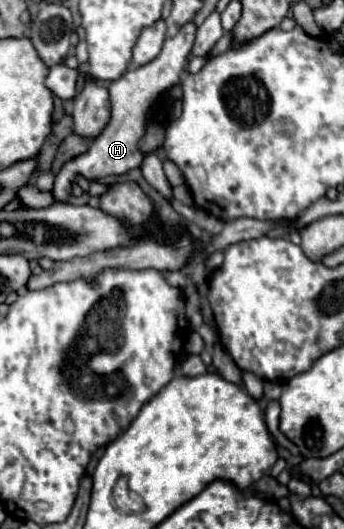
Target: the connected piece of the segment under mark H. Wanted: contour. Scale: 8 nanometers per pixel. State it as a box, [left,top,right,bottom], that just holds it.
[53,23,195,203]

